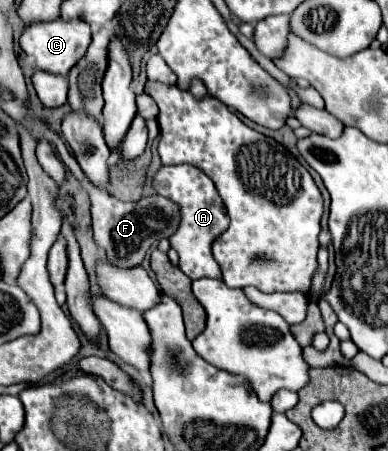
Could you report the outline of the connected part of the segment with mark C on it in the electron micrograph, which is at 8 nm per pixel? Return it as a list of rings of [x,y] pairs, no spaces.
[[[55,19],[51,23],[35,23],[35,25],[29,25],[21,39],[19,39],[19,45],[25,53],[33,55],[35,59],[35,65],[41,69],[41,71],[47,71],[47,73],[55,73],[55,75],[69,75],[69,69],[83,57],[83,53],[87,51],[91,43],[91,31],[89,31],[89,25],[83,23],[83,21],[61,21],[61,19]]]

